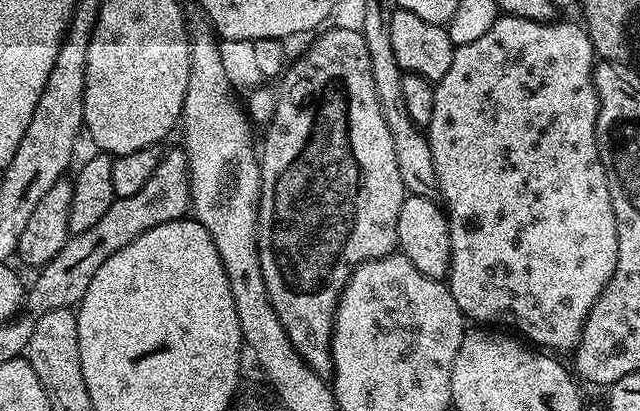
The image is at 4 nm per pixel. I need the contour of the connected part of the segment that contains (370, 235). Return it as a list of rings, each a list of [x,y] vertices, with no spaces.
[[[334,27],[331,31],[323,30],[318,40],[299,57],[291,62],[281,76],[282,88],[277,88],[274,101],[274,115],[265,128],[266,140],[260,143],[260,162],[262,165],[262,193],[258,197],[258,256],[260,269],[264,277],[264,285],[268,289],[268,297],[280,317],[280,325],[288,333],[292,345],[300,353],[300,357],[317,375],[330,377],[334,374],[334,362],[330,352],[330,338],[334,332],[334,314],[346,288],[350,275],[369,259],[379,259],[385,255],[395,254],[398,245],[396,221],[400,217],[400,205],[404,205],[408,194],[401,180],[400,167],[397,165],[396,145],[392,141],[392,133],[388,129],[388,121],[384,121],[384,113],[380,111],[380,101],[376,95],[376,81],[372,79],[372,61],[368,57],[368,45],[364,41],[361,30],[350,27]]]

